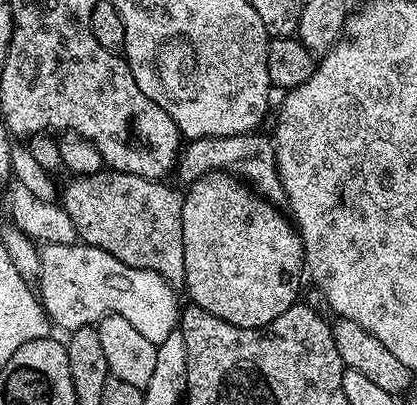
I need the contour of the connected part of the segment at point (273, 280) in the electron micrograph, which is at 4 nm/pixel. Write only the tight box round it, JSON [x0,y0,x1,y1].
[181,171,305,329]

